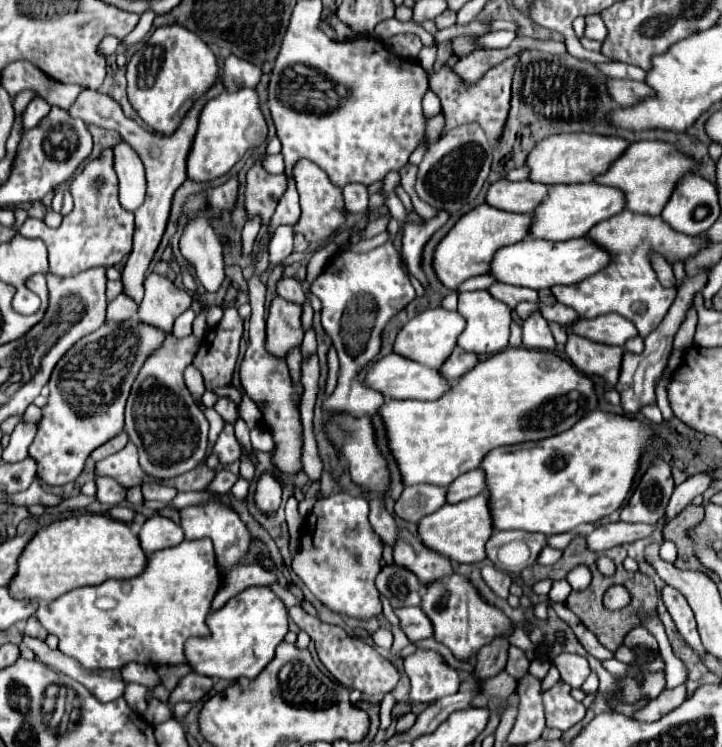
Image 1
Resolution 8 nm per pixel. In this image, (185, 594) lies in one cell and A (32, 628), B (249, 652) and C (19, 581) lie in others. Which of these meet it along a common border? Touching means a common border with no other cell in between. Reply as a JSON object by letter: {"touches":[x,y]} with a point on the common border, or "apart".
{"A":{"touches":[41,624]},"B":{"touches":[196,635]},"C":{"touches":[96,584]}}

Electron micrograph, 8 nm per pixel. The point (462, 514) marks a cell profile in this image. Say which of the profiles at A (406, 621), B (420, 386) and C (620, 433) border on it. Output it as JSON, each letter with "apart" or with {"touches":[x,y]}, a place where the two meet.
{"A":"apart","B":"apart","C":{"touches":[489,511]}}

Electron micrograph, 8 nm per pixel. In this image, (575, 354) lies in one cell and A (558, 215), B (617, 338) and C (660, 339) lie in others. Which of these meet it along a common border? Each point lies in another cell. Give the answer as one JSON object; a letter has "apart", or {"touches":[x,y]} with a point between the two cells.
{"A":"apart","B":{"touches":[594,341]},"C":{"touches":[620,368]}}

